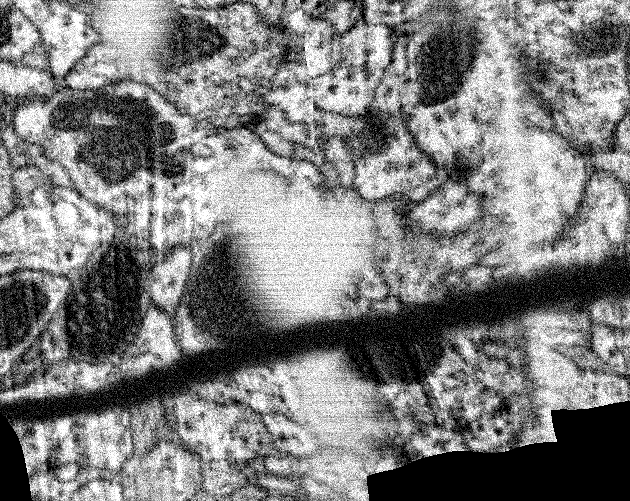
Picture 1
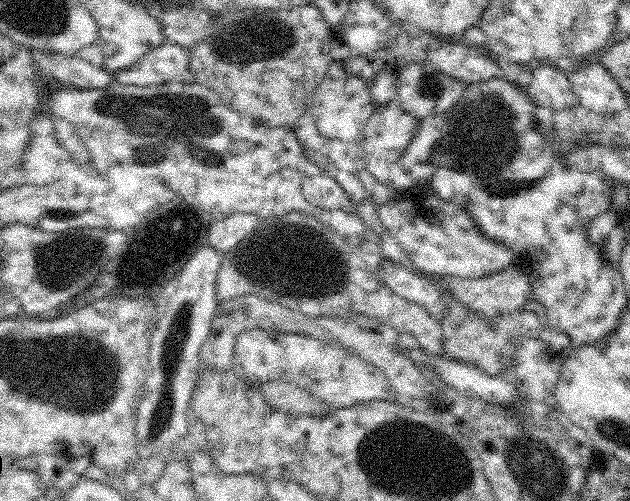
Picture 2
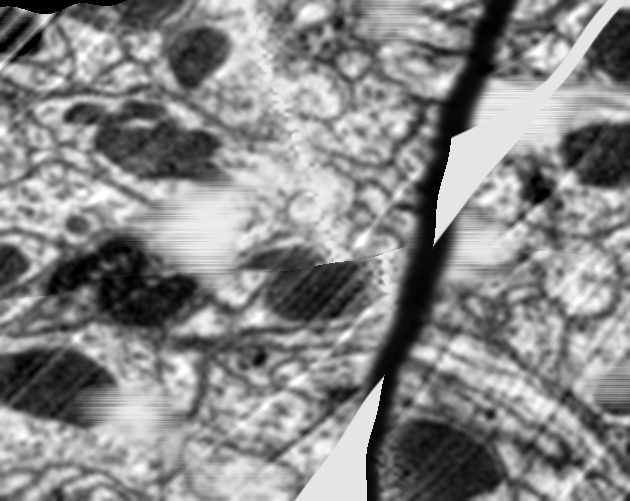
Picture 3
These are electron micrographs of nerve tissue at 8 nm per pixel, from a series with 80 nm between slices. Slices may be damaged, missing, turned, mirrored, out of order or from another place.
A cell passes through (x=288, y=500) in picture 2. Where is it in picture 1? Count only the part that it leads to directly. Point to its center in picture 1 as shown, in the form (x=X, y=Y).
(x=290, y=435)

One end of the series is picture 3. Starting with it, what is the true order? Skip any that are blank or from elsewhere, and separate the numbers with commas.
3, 1, 2

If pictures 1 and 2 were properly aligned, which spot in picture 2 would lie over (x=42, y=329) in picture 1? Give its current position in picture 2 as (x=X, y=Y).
(x=89, y=274)

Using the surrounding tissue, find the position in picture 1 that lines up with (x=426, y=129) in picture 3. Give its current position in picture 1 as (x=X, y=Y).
(x=396, y=70)

